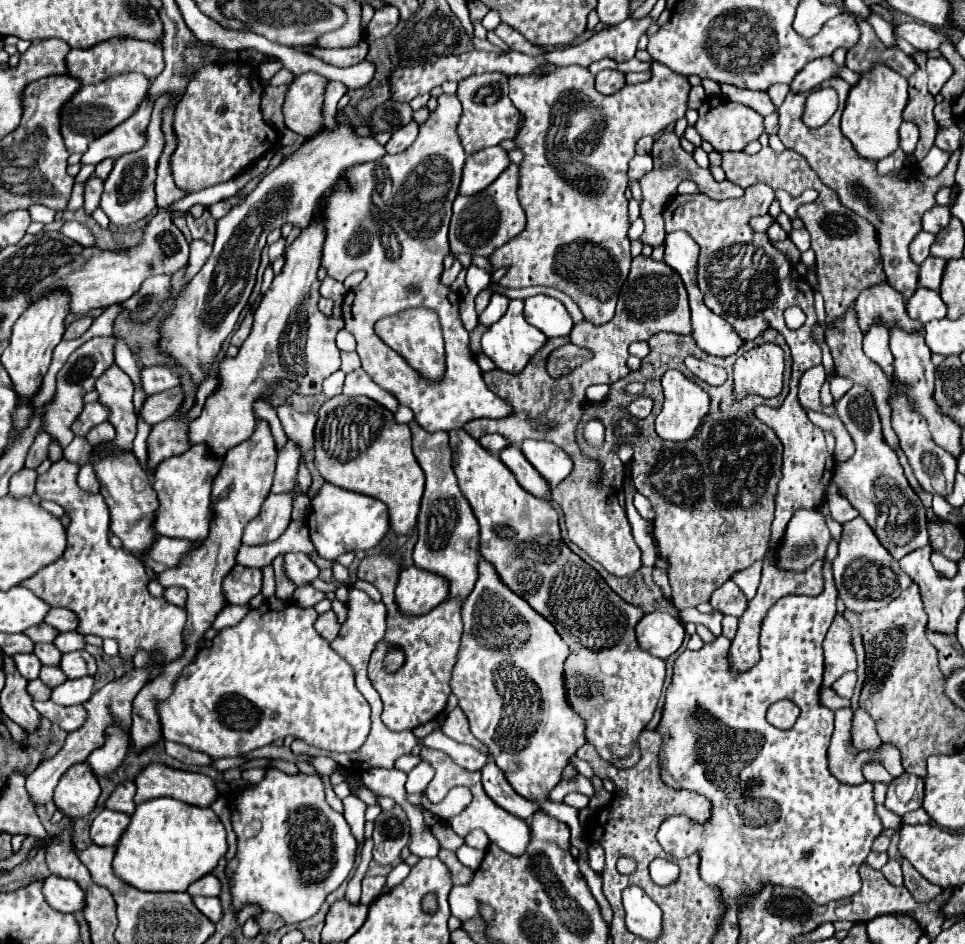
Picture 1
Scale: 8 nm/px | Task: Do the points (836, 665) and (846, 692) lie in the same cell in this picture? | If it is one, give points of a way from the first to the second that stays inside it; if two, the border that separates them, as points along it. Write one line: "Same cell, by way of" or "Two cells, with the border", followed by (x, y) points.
Two cells, with the border (831, 687), (842, 675), (845, 675), (847, 672), (855, 671)

